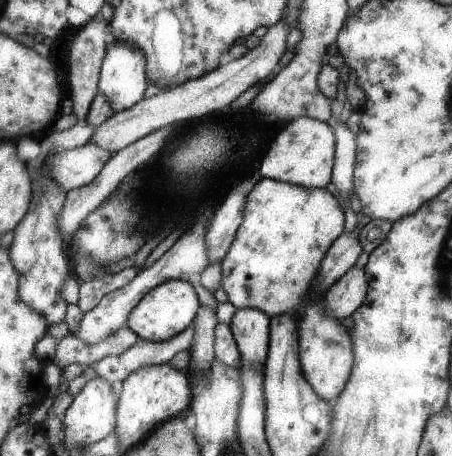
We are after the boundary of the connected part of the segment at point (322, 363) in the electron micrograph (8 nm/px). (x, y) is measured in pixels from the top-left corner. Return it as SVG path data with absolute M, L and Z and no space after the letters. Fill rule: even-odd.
M261 178L250 189L246 204L242 208L242 220L236 230L234 240L221 260L221 286L227 301L236 309L255 308L270 318L283 315L284 312L296 312L300 316L299 324L299 362L304 377L320 397L333 402L348 381L354 366L353 346L348 330L336 318L332 318L322 301L309 295L312 283L323 262L324 255L342 230L342 210L338 208L334 196L325 188L304 188L300 185L284 183L280 180Z

